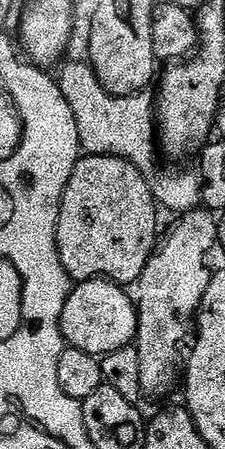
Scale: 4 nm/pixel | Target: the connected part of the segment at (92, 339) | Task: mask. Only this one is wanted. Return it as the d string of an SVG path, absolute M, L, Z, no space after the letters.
M97 278L72 286L71 295L65 301L65 309L59 318L59 328L67 347L76 347L85 353L102 357L122 347L132 346L138 333L136 300L126 295L120 284L110 279Z

